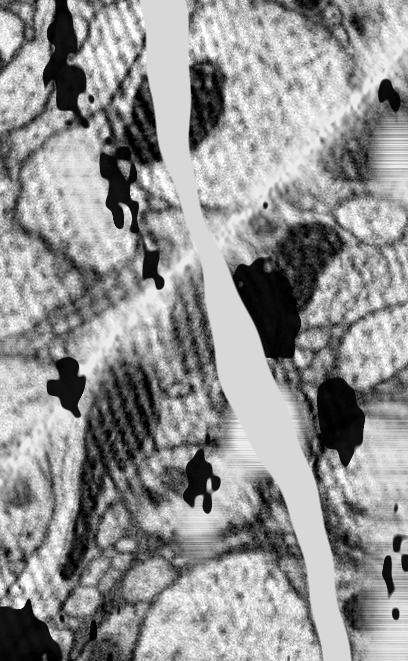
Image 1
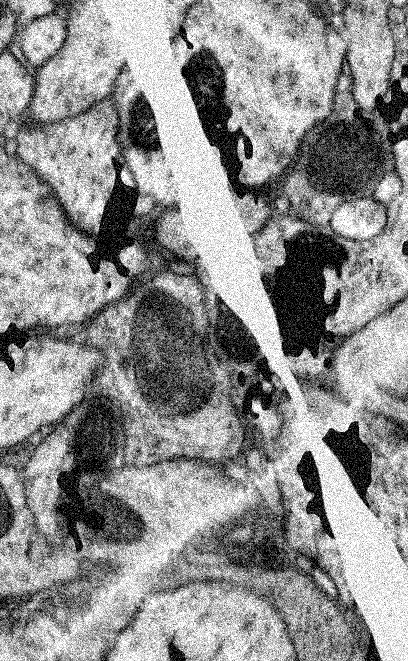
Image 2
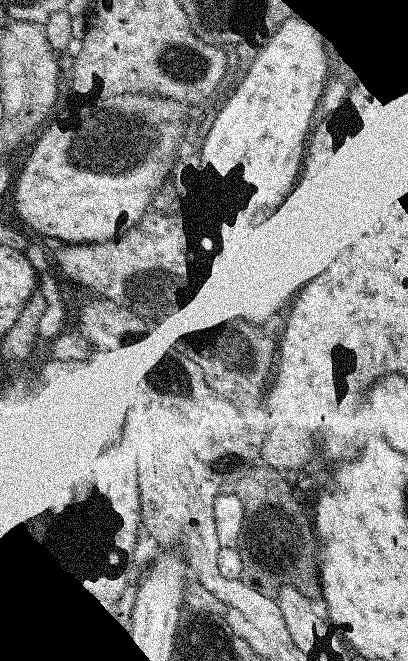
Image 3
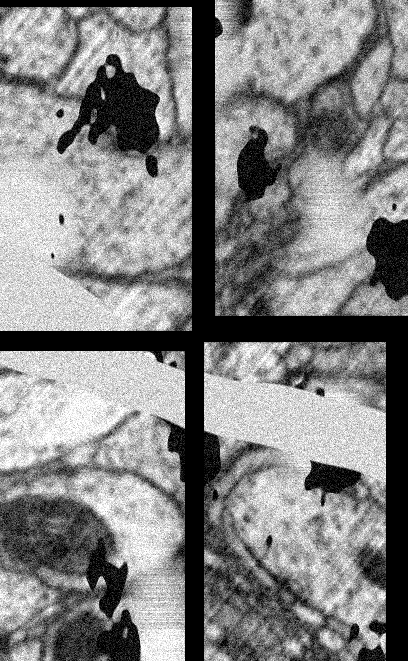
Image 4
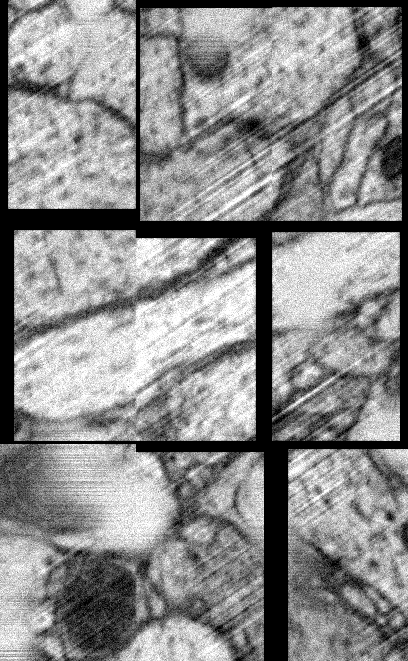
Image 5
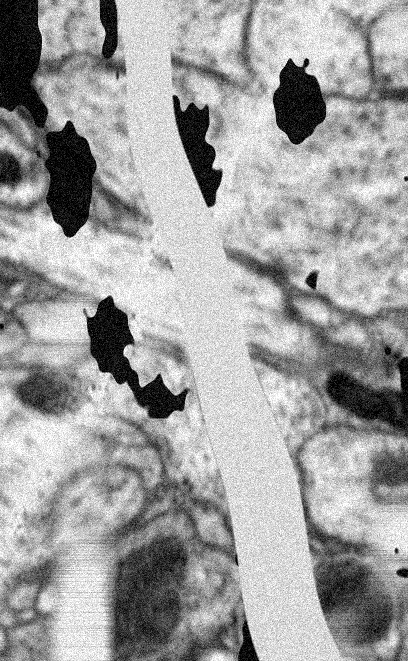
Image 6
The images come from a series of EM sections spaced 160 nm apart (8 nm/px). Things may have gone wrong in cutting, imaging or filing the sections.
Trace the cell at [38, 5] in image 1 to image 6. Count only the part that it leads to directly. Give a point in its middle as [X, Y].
[404, 49]

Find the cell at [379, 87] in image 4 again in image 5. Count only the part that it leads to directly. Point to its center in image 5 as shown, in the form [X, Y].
[342, 117]

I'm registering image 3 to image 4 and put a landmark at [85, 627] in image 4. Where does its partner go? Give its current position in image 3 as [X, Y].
[46, 77]

